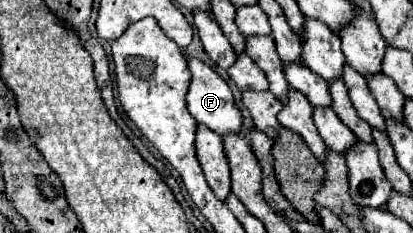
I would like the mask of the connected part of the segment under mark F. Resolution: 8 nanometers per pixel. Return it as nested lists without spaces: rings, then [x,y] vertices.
[[[189,57],[187,59],[187,67],[191,73],[191,83],[187,89],[187,109],[189,113],[195,117],[197,123],[203,123],[205,127],[209,127],[211,131],[215,131],[217,135],[225,135],[225,133],[237,133],[241,127],[241,113],[235,107],[233,101],[233,93],[229,89],[229,85],[203,61]]]

